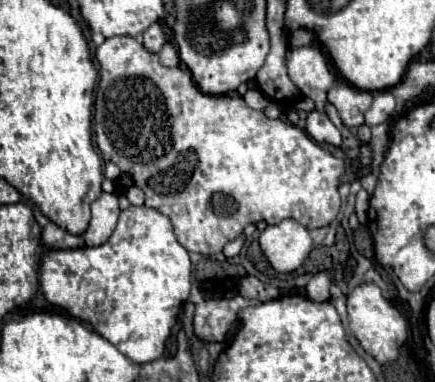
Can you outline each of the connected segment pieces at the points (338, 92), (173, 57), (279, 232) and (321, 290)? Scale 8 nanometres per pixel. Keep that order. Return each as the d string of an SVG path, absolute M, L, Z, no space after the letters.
M339 80L327 92L327 100L337 108L339 118L347 128L357 128L363 124L363 116L373 104L373 92L353 88L349 82Z
M167 42L167 44L161 48L161 52L159 52L159 60L161 60L163 66L169 66L169 68L173 68L173 66L179 64L177 50L175 50L175 46L173 46L171 42Z
M295 220L267 226L259 236L259 244L277 272L297 270L313 248L307 228Z
M319 272L319 274L315 274L311 280L309 280L309 284L307 284L307 296L313 300L313 302L319 302L319 304L323 304L323 302L327 302L331 296L329 296L329 286L331 286L331 280L329 280L329 276L325 274L325 272Z

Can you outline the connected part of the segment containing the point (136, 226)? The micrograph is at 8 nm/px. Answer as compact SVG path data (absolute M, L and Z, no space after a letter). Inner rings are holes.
M129 206L119 214L117 228L107 244L97 248L45 252L41 258L39 284L51 304L65 308L79 320L87 320L129 360L145 364L163 354L165 340L191 290L191 262L187 250L177 242L167 216L147 206Z

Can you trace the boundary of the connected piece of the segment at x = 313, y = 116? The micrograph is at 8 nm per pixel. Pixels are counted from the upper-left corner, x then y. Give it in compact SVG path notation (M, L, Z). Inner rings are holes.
M315 110L309 112L309 116L307 116L307 134L315 142L325 142L331 146L341 144L341 132L331 124L327 114L319 114Z

